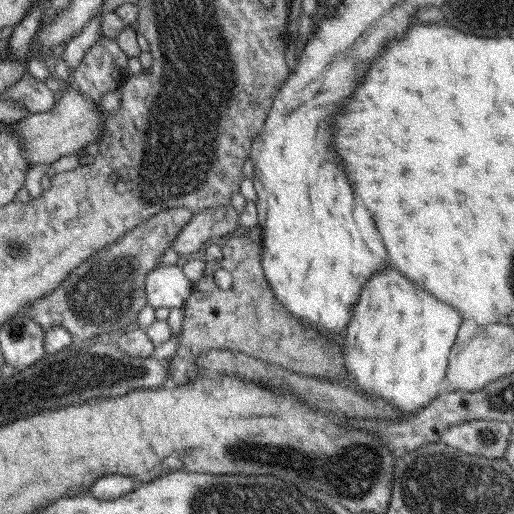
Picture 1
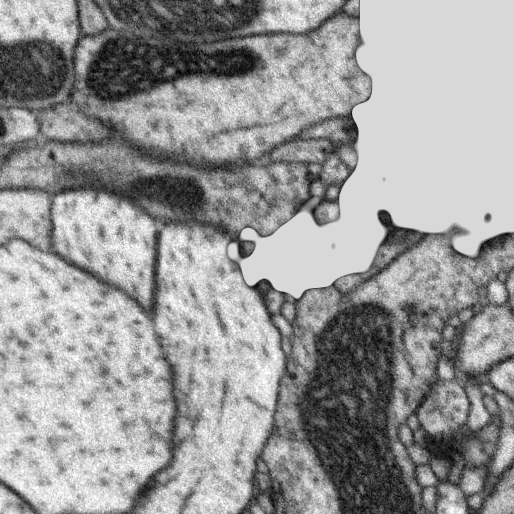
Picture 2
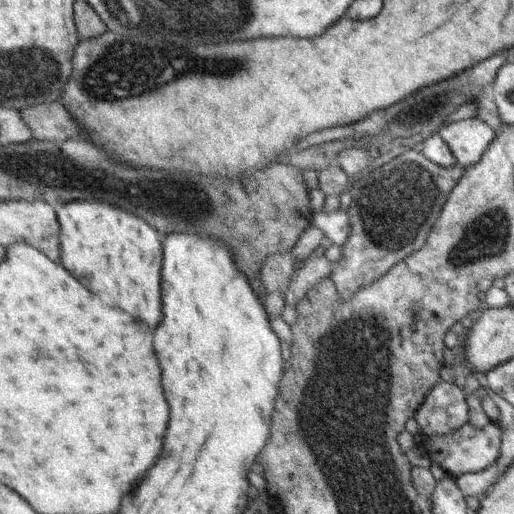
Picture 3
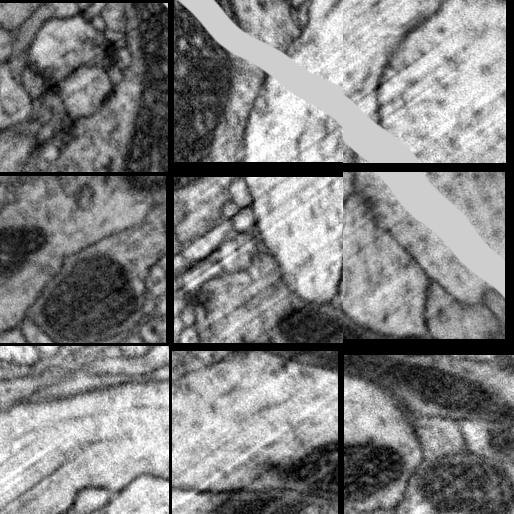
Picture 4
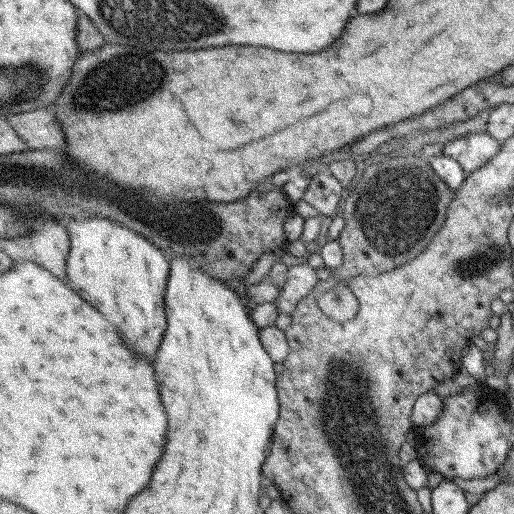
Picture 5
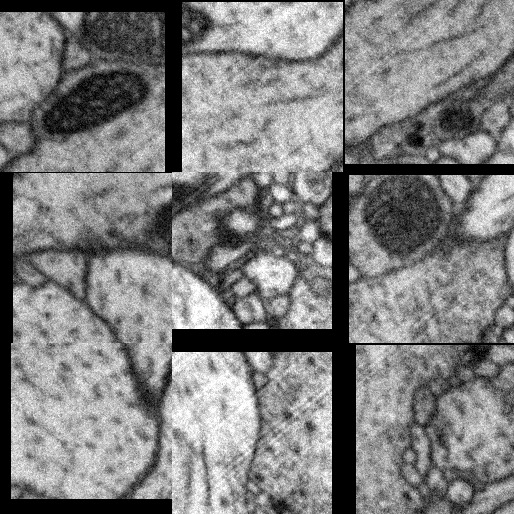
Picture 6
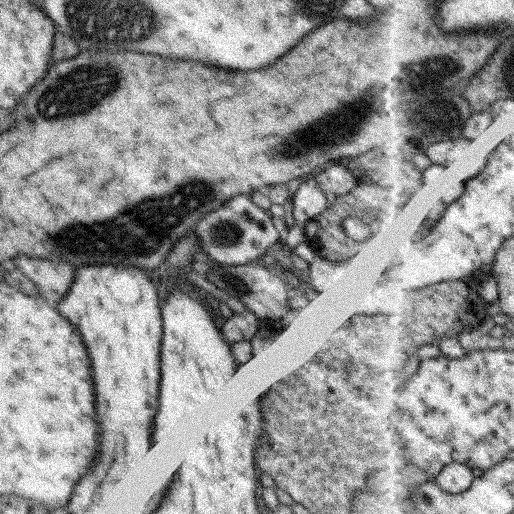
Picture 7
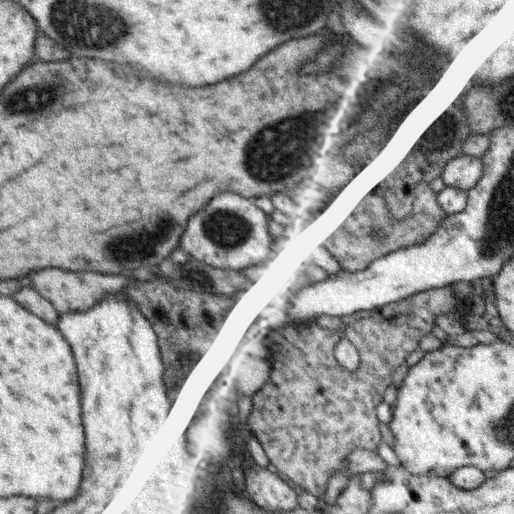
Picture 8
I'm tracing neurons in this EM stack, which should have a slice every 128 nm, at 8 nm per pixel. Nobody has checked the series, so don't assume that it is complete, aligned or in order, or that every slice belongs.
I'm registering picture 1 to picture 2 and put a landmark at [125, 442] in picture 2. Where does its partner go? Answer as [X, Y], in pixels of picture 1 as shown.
[421, 100]

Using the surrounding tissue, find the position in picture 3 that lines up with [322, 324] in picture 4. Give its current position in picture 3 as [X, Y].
[172, 223]

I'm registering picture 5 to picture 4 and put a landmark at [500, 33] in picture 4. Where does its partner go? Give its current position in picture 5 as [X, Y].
[60, 489]

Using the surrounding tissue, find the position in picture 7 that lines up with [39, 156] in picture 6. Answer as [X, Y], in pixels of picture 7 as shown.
[34, 141]

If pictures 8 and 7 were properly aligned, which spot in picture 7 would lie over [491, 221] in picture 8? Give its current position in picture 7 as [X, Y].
[488, 219]

